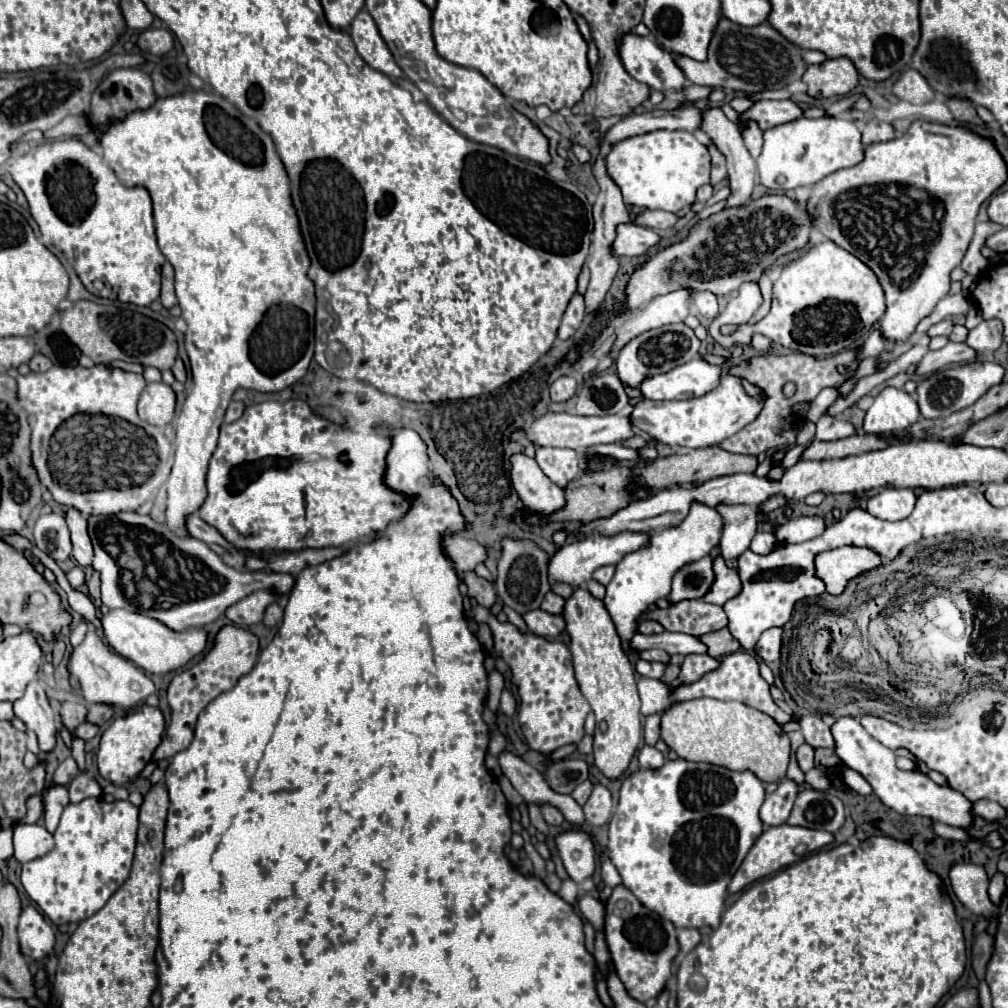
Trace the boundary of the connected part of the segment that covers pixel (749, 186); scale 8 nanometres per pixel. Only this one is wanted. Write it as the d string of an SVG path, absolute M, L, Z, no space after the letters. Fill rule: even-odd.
M721 108L705 110L701 130L715 142L715 146L727 158L731 194L727 198L725 208L749 204L751 192L753 192L753 180L755 180L755 160L745 148L741 132L731 120L727 120Z

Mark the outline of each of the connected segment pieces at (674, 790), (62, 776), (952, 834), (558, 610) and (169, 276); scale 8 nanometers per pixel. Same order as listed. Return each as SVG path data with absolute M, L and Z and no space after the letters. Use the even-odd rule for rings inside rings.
M667 760L657 770L639 770L623 780L619 804L609 820L607 852L629 888L641 904L671 920L675 928L717 928L727 896L727 886L745 854L763 832L759 808L765 800L763 782L749 770L731 772L723 766Z
M67 758L59 764L59 768L55 770L55 776L53 776L53 782L55 784L61 784L61 786L67 786L67 782L77 774L77 762L73 758Z
M935 822L933 824L933 830L937 836L941 838L947 838L947 840L961 840L961 842L967 842L969 840L969 834L961 828L953 828L953 826L947 826L947 824L941 824L941 822Z
M547 592L543 604L541 604L541 610L549 612L549 614L563 614L563 606L565 606L565 600L553 592Z
M169 262L163 264L163 282L161 282L161 304L169 310L177 304L177 296L175 296L175 288L173 288L173 266Z

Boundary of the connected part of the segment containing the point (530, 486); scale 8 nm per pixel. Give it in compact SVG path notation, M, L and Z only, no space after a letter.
M515 454L511 458L511 482L519 494L519 498L539 514L553 514L565 508L563 490L553 484L537 466L533 458L525 454Z

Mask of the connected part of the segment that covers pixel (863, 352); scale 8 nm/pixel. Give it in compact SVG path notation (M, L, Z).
M873 330L873 332L867 336L865 344L863 344L861 348L857 348L855 360L859 362L859 360L863 360L863 358L877 356L877 354L883 350L883 346L885 346L885 344L887 344L887 340L881 336L881 332L879 332L879 330Z

